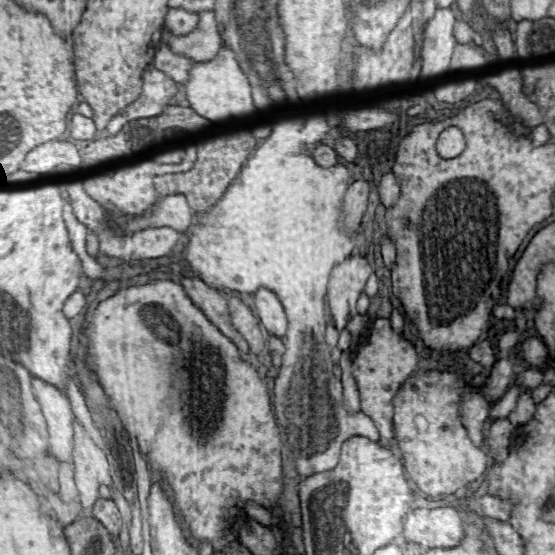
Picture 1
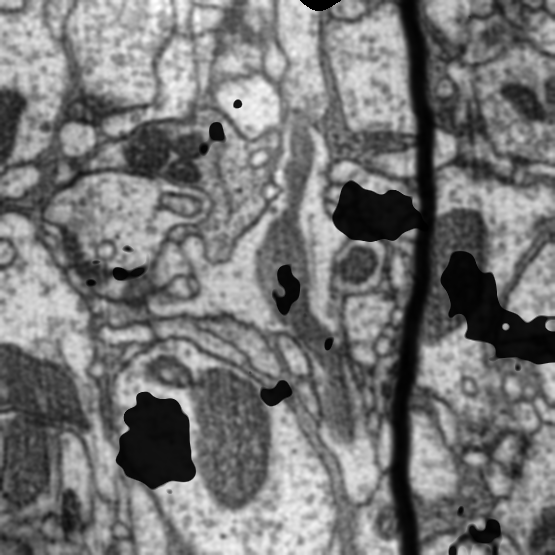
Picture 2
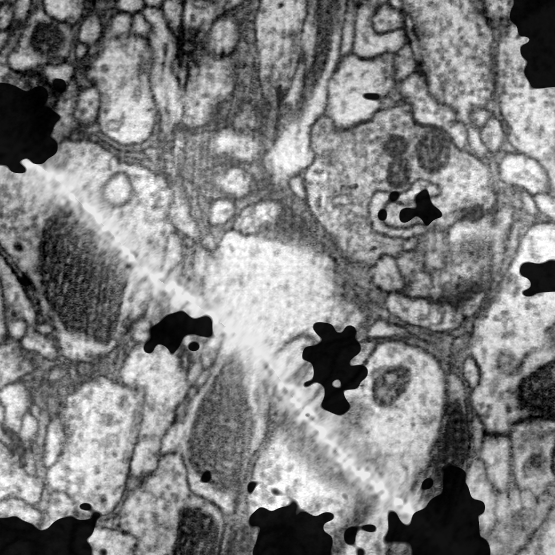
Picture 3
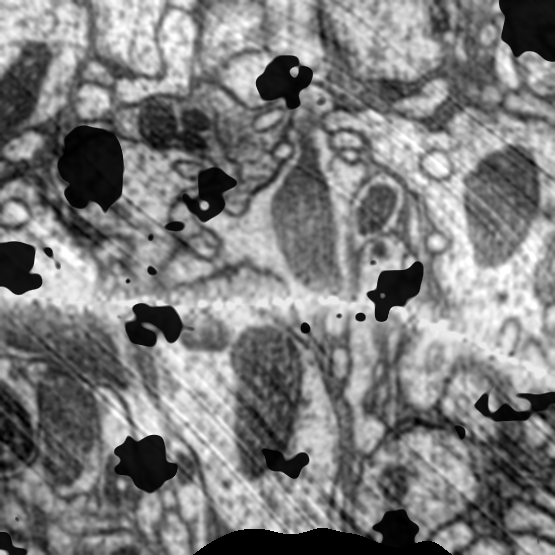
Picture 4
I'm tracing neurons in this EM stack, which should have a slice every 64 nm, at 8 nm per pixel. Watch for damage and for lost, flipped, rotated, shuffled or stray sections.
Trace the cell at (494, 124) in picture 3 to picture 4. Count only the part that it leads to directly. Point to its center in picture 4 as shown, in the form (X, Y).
(92, 103)

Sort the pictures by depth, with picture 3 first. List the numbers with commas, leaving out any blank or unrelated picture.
3, 1, 2, 4

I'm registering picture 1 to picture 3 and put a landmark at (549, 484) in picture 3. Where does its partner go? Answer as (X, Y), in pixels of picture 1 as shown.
(10, 433)

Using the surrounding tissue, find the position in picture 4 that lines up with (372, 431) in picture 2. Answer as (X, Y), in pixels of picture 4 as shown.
(383, 387)

